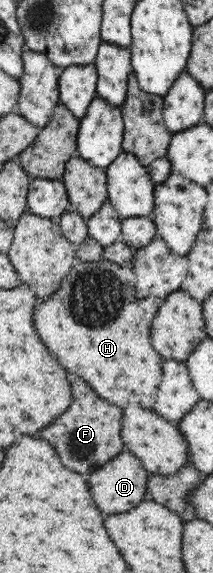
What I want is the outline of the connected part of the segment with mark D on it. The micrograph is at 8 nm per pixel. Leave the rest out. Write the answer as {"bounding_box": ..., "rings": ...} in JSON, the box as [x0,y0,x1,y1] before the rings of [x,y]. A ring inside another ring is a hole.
{"bounding_box":[90,450,149,517],"rings":[[[130,450],[118,454],[114,459],[102,465],[98,471],[92,473],[90,479],[90,491],[92,497],[96,501],[96,505],[100,507],[100,511],[108,517],[108,515],[116,515],[116,513],[126,513],[133,510],[141,501],[147,499],[147,481],[149,472],[142,465],[142,462]]]}

